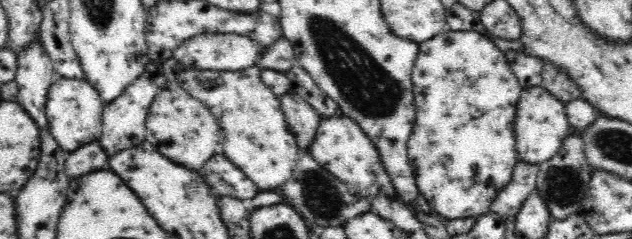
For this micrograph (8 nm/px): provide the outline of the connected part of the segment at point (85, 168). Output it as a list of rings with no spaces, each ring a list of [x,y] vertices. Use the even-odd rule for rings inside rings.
[[[94,140],[94,143],[90,143],[90,145],[84,145],[78,151],[68,155],[66,173],[70,177],[80,177],[80,175],[92,173],[96,169],[100,170],[100,167],[108,161],[109,157],[104,153],[100,143],[96,143],[96,141]]]

